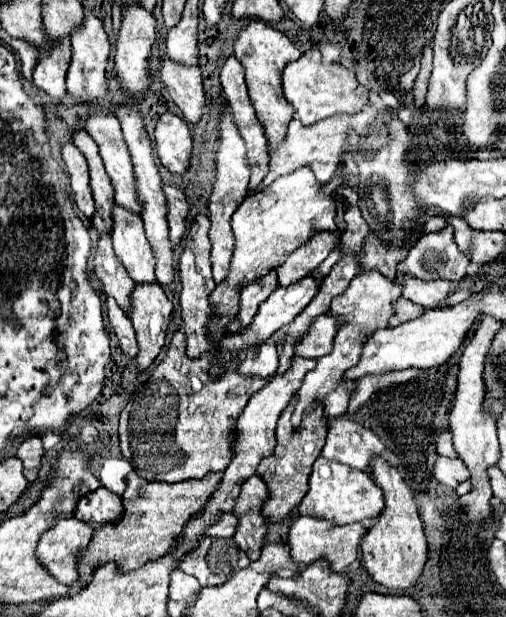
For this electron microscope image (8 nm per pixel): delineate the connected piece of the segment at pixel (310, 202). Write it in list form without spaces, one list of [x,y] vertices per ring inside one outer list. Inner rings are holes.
[[[309,168],[295,170],[287,176],[277,178],[265,190],[247,196],[243,204],[231,218],[235,234],[235,250],[229,266],[227,278],[215,286],[211,292],[213,316],[209,322],[209,332],[213,340],[220,339],[239,310],[239,292],[243,286],[265,276],[269,270],[281,266],[285,256],[289,256],[297,246],[309,240],[315,230],[335,230],[335,204],[331,196],[321,196],[321,184],[315,180]]]

